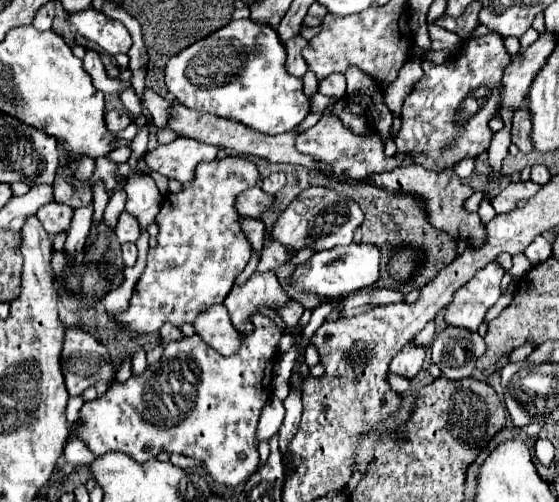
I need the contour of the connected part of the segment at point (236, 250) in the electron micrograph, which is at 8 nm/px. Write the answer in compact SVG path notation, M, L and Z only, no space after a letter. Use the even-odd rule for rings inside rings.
M228 156L224 160L212 160L202 162L196 168L196 178L188 184L184 184L184 190L178 194L168 194L162 202L162 208L156 216L156 224L160 228L158 232L158 246L148 250L146 268L140 276L140 280L134 286L134 294L130 298L128 310L114 316L114 322L128 334L128 338L140 336L140 334L152 334L162 328L162 324L170 322L172 326L182 326L186 322L194 322L198 312L212 304L222 304L230 288L234 286L234 280L240 276L240 272L246 268L250 256L252 256L252 244L242 234L238 220L238 212L234 208L236 196L260 182L256 166L240 156Z

